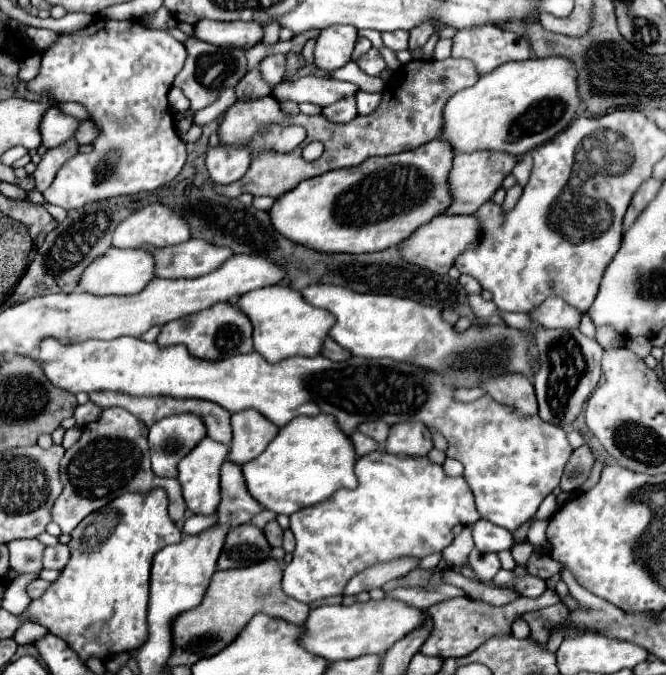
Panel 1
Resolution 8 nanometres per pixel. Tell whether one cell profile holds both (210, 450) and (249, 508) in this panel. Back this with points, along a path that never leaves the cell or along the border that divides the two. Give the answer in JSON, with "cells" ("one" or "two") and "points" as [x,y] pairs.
{"cells":"two","points":[[217,512],[217,508],[221,503],[220,469],[223,465],[223,462],[227,459]]}

